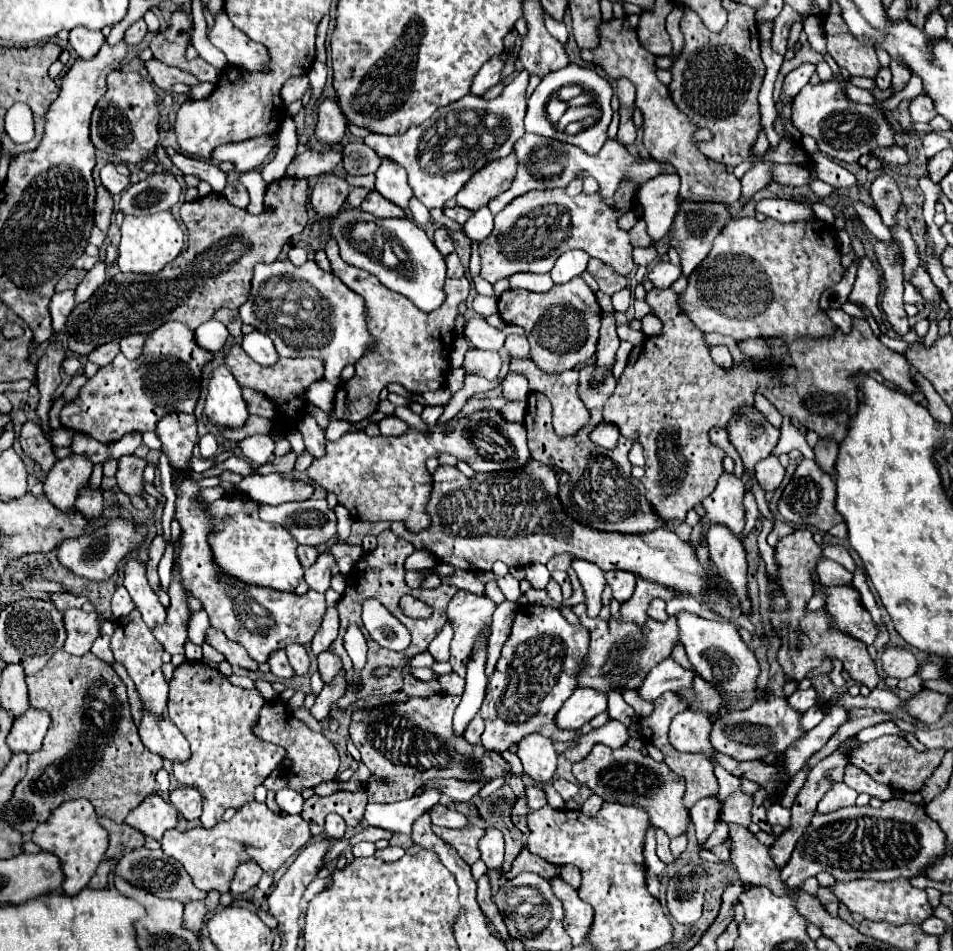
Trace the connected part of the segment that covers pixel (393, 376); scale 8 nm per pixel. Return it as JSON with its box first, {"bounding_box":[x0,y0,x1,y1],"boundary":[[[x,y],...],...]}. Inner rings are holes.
{"bounding_box":[306,239,470,429],"boundary":[[[330,239],[324,251],[332,263],[332,273],[346,287],[350,287],[354,293],[364,297],[366,309],[368,309],[368,329],[376,337],[376,347],[372,353],[364,355],[356,363],[356,375],[350,381],[344,381],[342,387],[336,391],[334,407],[330,413],[314,405],[308,405],[306,411],[316,419],[316,423],[322,429],[326,429],[332,419],[356,423],[370,417],[378,409],[380,391],[390,383],[402,383],[410,393],[416,393],[416,395],[440,389],[446,383],[446,373],[450,369],[448,357],[454,343],[454,323],[458,315],[458,305],[466,301],[470,291],[470,281],[466,277],[446,279],[444,303],[430,313],[424,313],[410,299],[390,291],[370,273],[364,273],[364,269],[356,269],[344,263],[342,257],[338,255],[336,241]]]}

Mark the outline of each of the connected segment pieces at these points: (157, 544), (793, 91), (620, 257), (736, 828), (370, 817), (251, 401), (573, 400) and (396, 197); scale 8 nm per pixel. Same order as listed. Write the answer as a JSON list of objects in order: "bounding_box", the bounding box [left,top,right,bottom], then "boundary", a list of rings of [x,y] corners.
[{"bounding_box":[148,535,166,589],"boundary":[[[158,535],[152,543],[150,543],[150,559],[148,559],[148,581],[150,581],[150,587],[152,589],[160,589],[160,581],[158,581],[158,573],[156,573],[156,567],[164,555],[164,549],[166,549],[166,543],[164,543],[164,537]]]},{"bounding_box":[778,63,816,119],"boundary":[[[802,63],[798,69],[790,71],[784,79],[784,87],[782,93],[778,97],[778,101],[782,103],[782,115],[784,119],[790,119],[790,107],[792,107],[792,99],[798,95],[798,91],[810,81],[810,75],[816,71],[816,65],[812,63]]]},{"bounding_box":[478,183,634,283],"boundary":[[[624,183],[616,193],[616,209],[608,207],[600,193],[586,195],[580,193],[576,197],[568,197],[564,189],[550,189],[550,191],[528,191],[526,195],[516,197],[510,201],[496,217],[494,217],[494,231],[478,243],[480,263],[482,263],[482,277],[490,283],[496,283],[512,273],[530,271],[530,273],[550,273],[556,259],[570,251],[582,249],[590,257],[596,257],[610,267],[614,267],[620,275],[630,275],[634,269],[632,263],[632,245],[628,231],[618,227],[618,217],[630,211],[634,187]]]},{"bounding_box":[728,823,794,895],"boundary":[[[728,823],[730,829],[730,861],[736,865],[740,879],[752,885],[764,885],[776,895],[794,893],[784,889],[780,881],[780,871],[774,869],[772,859],[768,857],[768,847],[762,845],[746,827]]]},{"bounding_box":[364,787,440,833],"boundary":[[[426,787],[422,795],[414,795],[412,799],[390,803],[390,805],[380,805],[380,803],[368,803],[364,819],[368,825],[382,827],[394,833],[410,833],[412,823],[430,811],[434,805],[440,801],[440,789],[438,787]]]},{"bounding_box":[242,389,276,421],"boundary":[[[242,389],[242,397],[244,397],[244,401],[246,401],[250,413],[262,415],[262,417],[266,417],[266,419],[270,419],[270,421],[274,419],[276,409],[274,409],[272,401],[268,401],[264,395],[254,393],[254,389]]]},{"bounding_box":[510,359,588,437],"boundary":[[[512,359],[512,363],[510,363],[510,371],[514,371],[514,373],[522,373],[528,381],[530,381],[530,389],[532,391],[542,391],[548,399],[550,399],[550,403],[552,403],[552,407],[554,407],[554,429],[556,429],[556,433],[560,433],[562,437],[564,435],[572,435],[572,433],[576,433],[578,429],[582,429],[582,425],[588,421],[588,409],[586,409],[586,405],[580,401],[580,397],[578,397],[578,369],[570,369],[570,371],[564,371],[564,373],[560,373],[560,375],[548,375],[548,373],[544,373],[542,369],[538,369],[536,365],[534,365],[534,361],[530,361],[530,359]]]},{"bounding_box":[376,161,414,209],"boundary":[[[382,161],[376,171],[376,191],[402,209],[408,209],[408,203],[414,197],[406,179],[406,169],[392,165],[392,161]]]}]

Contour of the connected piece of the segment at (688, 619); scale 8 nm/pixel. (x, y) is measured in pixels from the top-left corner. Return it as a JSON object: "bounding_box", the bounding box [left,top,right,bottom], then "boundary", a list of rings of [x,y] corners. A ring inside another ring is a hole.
{"bounding_box":[678,611,760,709],"boundary":[[[680,611],[678,619],[678,639],[686,647],[688,659],[702,679],[718,685],[726,697],[726,709],[748,709],[756,701],[756,677],[760,673],[754,653],[746,647],[736,627],[728,621],[708,621],[694,613]]]}

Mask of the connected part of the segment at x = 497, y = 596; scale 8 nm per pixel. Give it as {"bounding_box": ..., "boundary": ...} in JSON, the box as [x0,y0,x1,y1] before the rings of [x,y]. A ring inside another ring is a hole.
{"bounding_box":[484,581,504,605],"boundary":[[[488,581],[488,583],[486,583],[486,591],[484,591],[484,595],[490,597],[496,605],[504,601],[504,595],[502,595],[502,591],[500,591],[500,587],[498,587],[496,581]]]}

